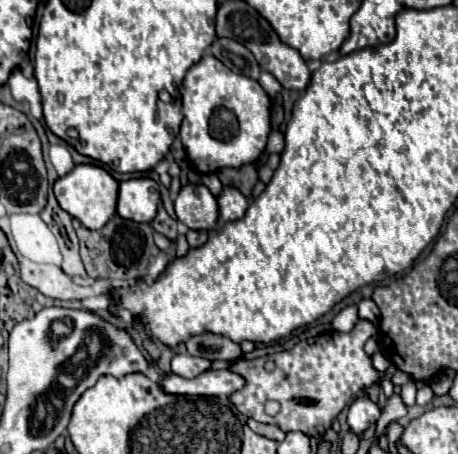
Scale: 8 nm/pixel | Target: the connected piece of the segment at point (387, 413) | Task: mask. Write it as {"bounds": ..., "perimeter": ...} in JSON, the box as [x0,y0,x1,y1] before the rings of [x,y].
{"bounds":[375,396,406,438],"perimeter":[[[392,396],[388,402],[386,402],[386,406],[382,408],[382,416],[376,422],[376,430],[375,430],[375,438],[379,438],[386,431],[386,427],[390,422],[398,421],[404,414],[406,414],[406,406],[404,406],[404,402],[402,402],[402,398],[400,396]]]}

